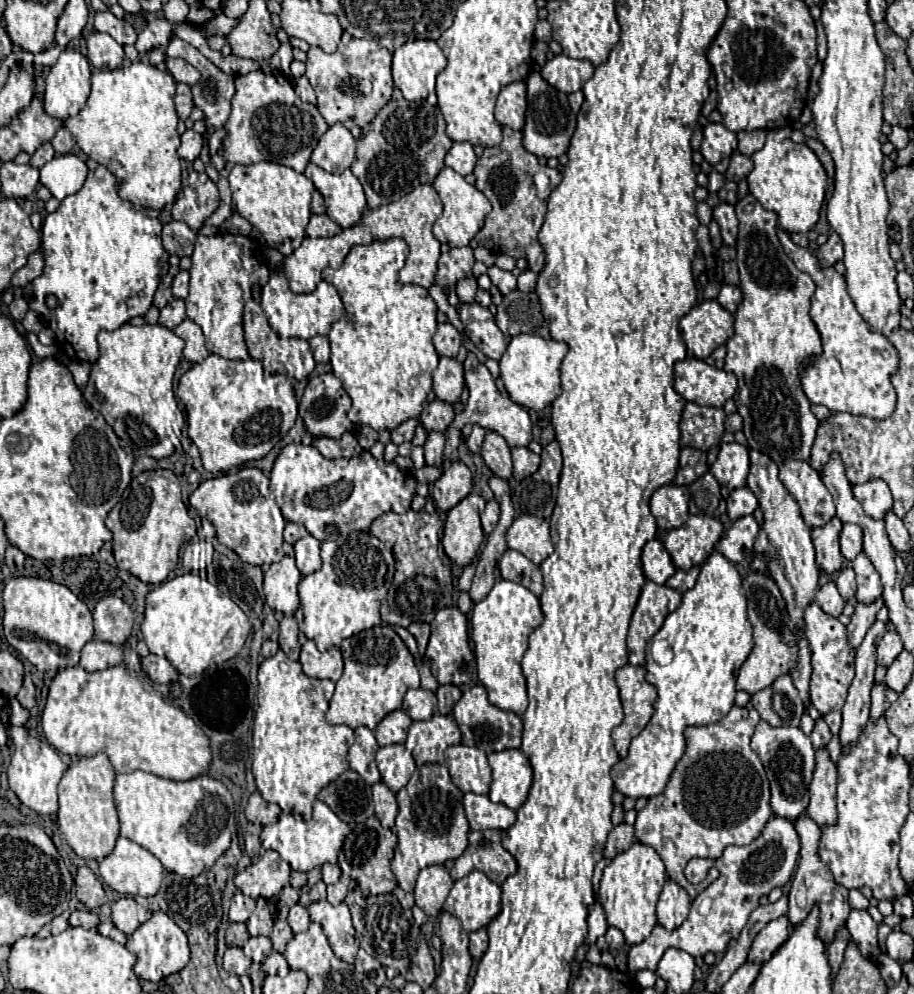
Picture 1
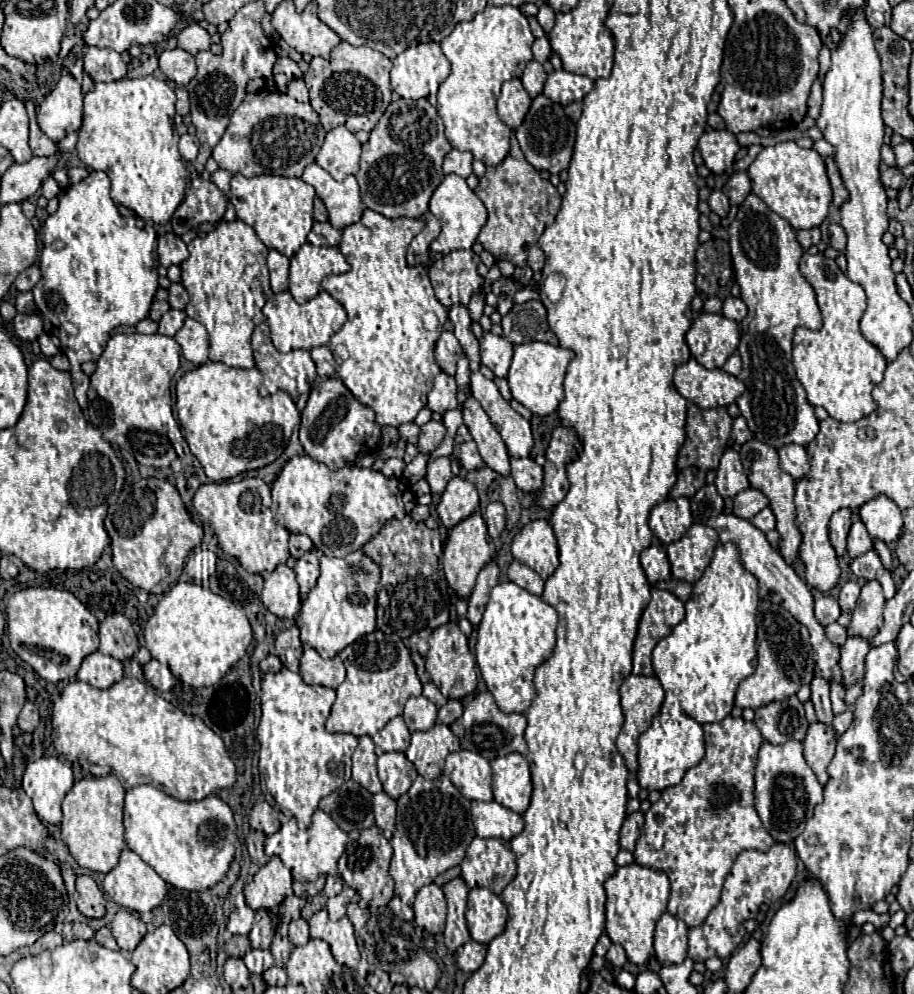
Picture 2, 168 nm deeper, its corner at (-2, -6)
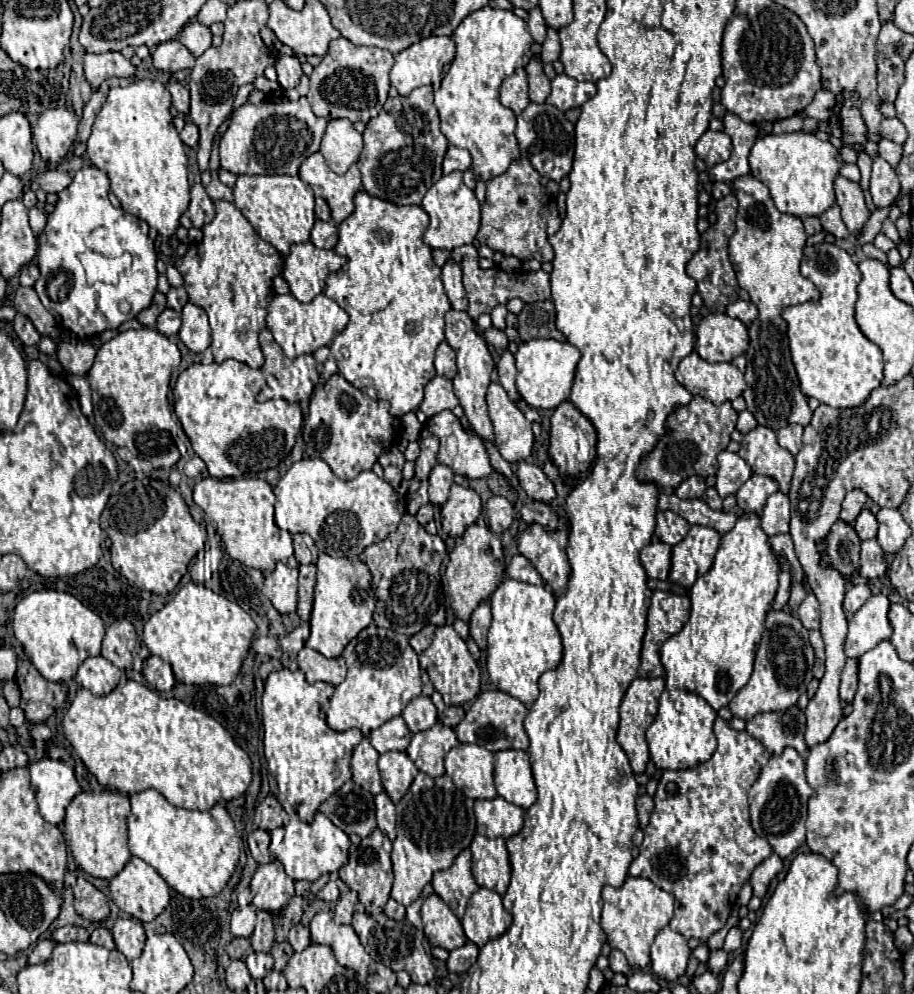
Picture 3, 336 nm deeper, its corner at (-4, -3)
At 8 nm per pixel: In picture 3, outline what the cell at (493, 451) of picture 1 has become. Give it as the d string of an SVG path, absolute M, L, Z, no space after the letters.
M448 311L446 313L446 341L450 347L456 351L456 363L458 363L458 373L454 377L454 393L464 409L466 419L470 421L472 429L482 441L494 441L494 429L486 411L486 389L490 385L490 373L494 371L494 359L488 353L484 337L476 335L474 331L474 321L468 317L468 313L462 311Z

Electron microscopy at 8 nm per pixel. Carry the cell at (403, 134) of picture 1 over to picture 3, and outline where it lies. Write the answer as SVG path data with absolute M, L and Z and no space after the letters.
M420 87L410 97L390 97L376 119L366 125L364 151L358 159L362 187L394 205L420 205L426 191L442 177L448 139L440 131L432 87Z

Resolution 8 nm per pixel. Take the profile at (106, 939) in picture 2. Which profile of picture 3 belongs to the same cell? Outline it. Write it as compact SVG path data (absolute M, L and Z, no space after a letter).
M106 927L94 929L92 935L90 935L90 943L102 945L102 947L106 947L106 949L114 949L114 947L116 947L116 945L114 945L114 939L112 939L112 933L110 933Z

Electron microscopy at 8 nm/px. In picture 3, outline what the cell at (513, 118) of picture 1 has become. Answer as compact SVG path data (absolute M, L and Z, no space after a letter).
M516 69L510 77L502 81L500 87L500 103L508 109L512 109L516 115L520 115L528 105L528 79L524 69Z

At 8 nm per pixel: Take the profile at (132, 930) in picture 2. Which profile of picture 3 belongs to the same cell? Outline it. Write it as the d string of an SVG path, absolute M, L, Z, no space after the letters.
M118 919L112 927L112 935L114 935L116 949L124 953L128 961L136 959L142 953L142 947L146 941L142 923L136 923L132 919Z

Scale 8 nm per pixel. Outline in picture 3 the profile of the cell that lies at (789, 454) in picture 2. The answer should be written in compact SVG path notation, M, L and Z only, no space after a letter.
M788 425L778 431L778 443L792 455L798 455L798 451L802 449L802 429L802 425Z

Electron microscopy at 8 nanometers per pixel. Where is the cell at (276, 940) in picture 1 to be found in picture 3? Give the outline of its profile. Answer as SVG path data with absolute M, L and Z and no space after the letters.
M282 941L282 943L274 943L270 953L274 959L273 969L281 972L286 967L288 959L292 957L294 949L288 941Z

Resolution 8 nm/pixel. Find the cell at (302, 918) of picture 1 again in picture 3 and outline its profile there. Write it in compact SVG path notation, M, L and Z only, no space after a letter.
M302 923L294 925L288 933L288 941L294 947L294 951L304 951L310 945L310 929Z

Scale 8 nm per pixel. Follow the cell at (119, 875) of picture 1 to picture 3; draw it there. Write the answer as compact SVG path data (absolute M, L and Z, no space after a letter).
M132 857L124 869L110 881L110 893L114 903L126 911L128 915L132 915L138 921L152 921L154 917L158 917L162 913L162 909L168 905L170 901L170 887L168 883L158 875L158 871L154 867L150 867L148 863L144 863L138 857Z

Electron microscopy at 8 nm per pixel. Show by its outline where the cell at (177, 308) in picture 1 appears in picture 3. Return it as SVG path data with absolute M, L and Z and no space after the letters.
M164 309L158 317L158 331L166 337L174 337L178 335L180 331L180 325L182 325L182 315L174 309Z

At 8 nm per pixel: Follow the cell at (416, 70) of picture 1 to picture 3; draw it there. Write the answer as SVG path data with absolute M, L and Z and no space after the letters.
M426 37L396 55L390 83L404 97L420 85L432 85L442 79L444 65L454 59L454 51L456 47L450 37Z

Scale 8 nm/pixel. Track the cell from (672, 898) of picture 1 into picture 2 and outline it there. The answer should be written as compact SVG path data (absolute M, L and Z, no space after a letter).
M664 914L654 932L654 956L662 966L682 964L688 956L688 926Z

